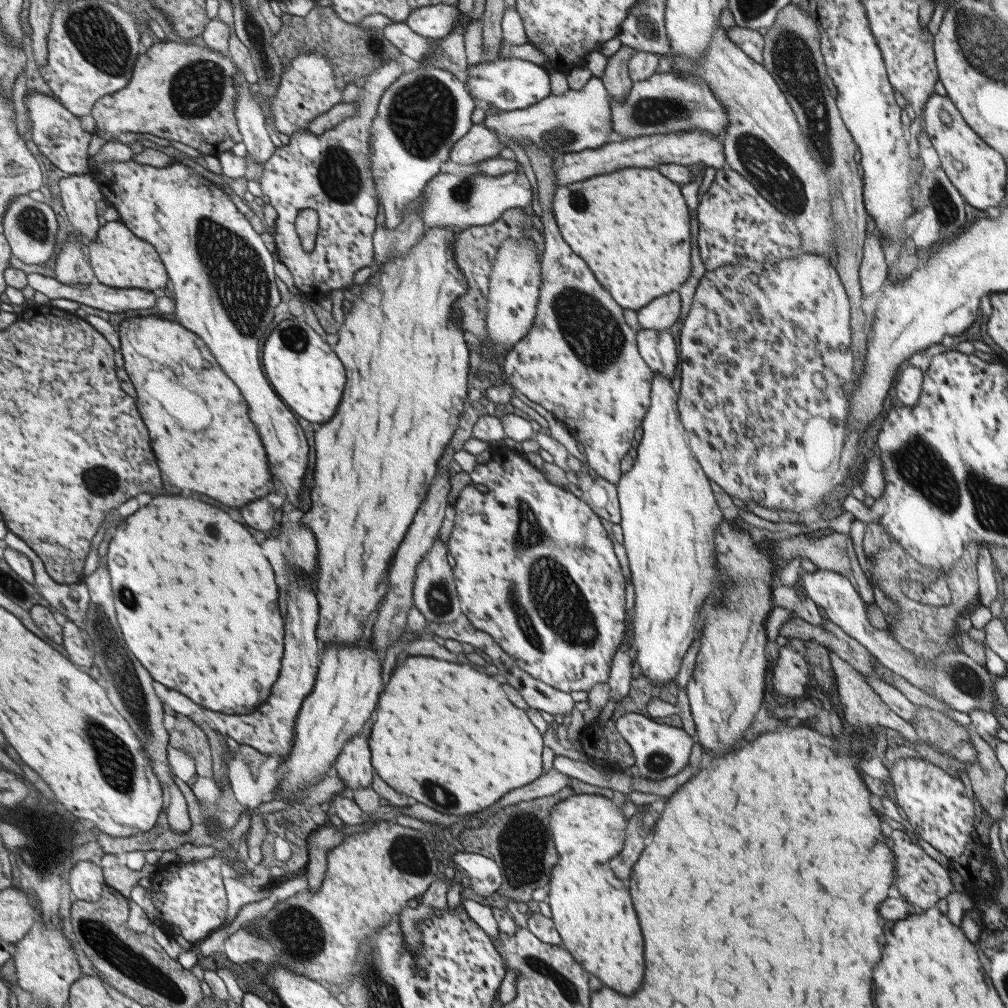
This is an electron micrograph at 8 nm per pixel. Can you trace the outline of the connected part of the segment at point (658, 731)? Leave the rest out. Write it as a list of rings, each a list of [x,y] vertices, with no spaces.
[[[625,713],[614,722],[617,732],[634,751],[634,765],[639,772],[639,777],[647,780],[663,780],[663,778],[677,774],[683,765],[688,764],[691,746],[694,741],[683,729],[666,725],[665,722],[653,720],[636,713]]]

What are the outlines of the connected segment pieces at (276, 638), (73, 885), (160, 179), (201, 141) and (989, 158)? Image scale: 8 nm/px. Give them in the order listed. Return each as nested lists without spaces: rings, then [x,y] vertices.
[[[157,496],[151,504],[137,510],[133,516],[123,520],[109,544],[109,572],[113,580],[113,592],[115,592],[115,606],[117,606],[117,618],[123,628],[125,640],[139,658],[139,662],[153,674],[153,678],[173,690],[183,692],[191,700],[195,700],[201,707],[225,714],[249,714],[267,701],[271,686],[279,678],[281,660],[283,660],[283,648],[285,648],[285,620],[281,616],[279,608],[279,588],[275,582],[275,572],[263,554],[263,548],[259,542],[251,536],[251,532],[235,522],[227,512],[201,502],[193,496]]]
[[[92,861],[75,862],[70,869],[69,884],[71,891],[79,899],[97,902],[103,897],[103,887],[106,884],[102,865],[97,866]]]
[[[131,159],[129,161],[107,161],[105,165],[100,165],[95,173],[93,172],[93,176],[95,176],[95,182],[99,184],[99,188],[103,194],[105,194],[105,199],[108,201],[108,204],[111,207],[114,207],[119,214],[119,220],[125,223],[131,230],[142,239],[145,239],[147,242],[151,243],[156,247],[157,252],[159,252],[161,258],[163,258],[163,262],[165,262],[165,266],[167,266],[167,270],[169,270],[169,276],[171,276],[171,282],[173,282],[173,288],[175,288],[175,302],[177,302],[177,306],[175,306],[174,316],[177,318],[177,322],[181,322],[185,328],[189,328],[189,330],[193,330],[195,334],[199,334],[205,342],[207,342],[207,346],[209,346],[209,350],[213,352],[213,356],[217,358],[217,362],[221,364],[221,368],[229,374],[229,378],[233,378],[233,382],[237,382],[237,386],[241,388],[241,392],[243,392],[243,396],[245,396],[245,400],[247,400],[247,404],[249,404],[249,414],[251,414],[251,418],[253,418],[253,422],[255,422],[255,426],[257,426],[257,432],[261,434],[261,440],[263,440],[263,444],[265,444],[265,450],[267,450],[267,454],[269,454],[269,466],[273,466],[273,484],[275,484],[277,491],[284,498],[284,506],[281,506],[279,510],[283,510],[283,514],[291,514],[291,512],[295,512],[295,510],[301,510],[301,492],[303,492],[304,479],[307,476],[307,468],[313,462],[309,456],[311,456],[311,445],[307,444],[307,434],[302,426],[300,419],[291,412],[291,408],[285,404],[284,399],[281,398],[280,394],[277,394],[275,388],[273,388],[273,384],[267,380],[267,376],[265,376],[265,372],[263,372],[263,364],[261,364],[261,336],[265,336],[265,332],[267,332],[267,326],[273,322],[273,318],[275,318],[275,308],[281,304],[281,294],[279,294],[279,288],[277,288],[277,276],[275,276],[275,270],[273,270],[273,264],[275,264],[275,260],[273,260],[273,256],[271,256],[271,252],[269,252],[269,248],[265,246],[265,242],[263,242],[263,238],[259,236],[259,232],[251,226],[251,222],[237,210],[237,206],[233,204],[233,200],[231,200],[230,196],[225,194],[221,188],[218,188],[217,184],[213,184],[213,182],[209,182],[206,178],[198,174],[195,170],[182,164],[180,162],[174,162],[169,166],[165,166],[165,168],[157,168],[157,166],[149,166],[147,164],[141,164],[135,159]]]
[[[161,38],[159,43],[147,49],[147,54],[141,54],[141,58],[137,59],[129,85],[124,90],[101,98],[91,116],[97,130],[110,132],[113,137],[121,132],[149,133],[161,139],[189,145],[202,155],[218,157],[226,151],[233,151],[243,141],[236,118],[236,103],[240,96],[236,80],[239,74],[242,72],[229,54],[202,46],[199,41],[182,44]]]
[[[933,94],[924,105],[923,127],[930,145],[938,156],[941,168],[961,198],[979,210],[999,208],[1005,202],[1005,164],[1001,156],[989,147],[957,112],[949,98]]]

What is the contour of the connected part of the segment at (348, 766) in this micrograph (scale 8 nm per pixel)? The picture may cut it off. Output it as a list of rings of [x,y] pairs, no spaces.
[[[365,726],[361,734],[353,735],[347,741],[345,750],[341,751],[341,756],[337,757],[335,769],[348,795],[359,787],[371,786],[373,768],[369,764],[367,736],[369,736],[369,726]]]

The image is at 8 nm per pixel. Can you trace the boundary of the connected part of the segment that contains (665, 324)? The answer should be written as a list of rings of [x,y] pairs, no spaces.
[[[677,291],[663,294],[661,298],[653,298],[653,302],[636,310],[638,328],[659,331],[669,329],[677,321],[679,307]]]

